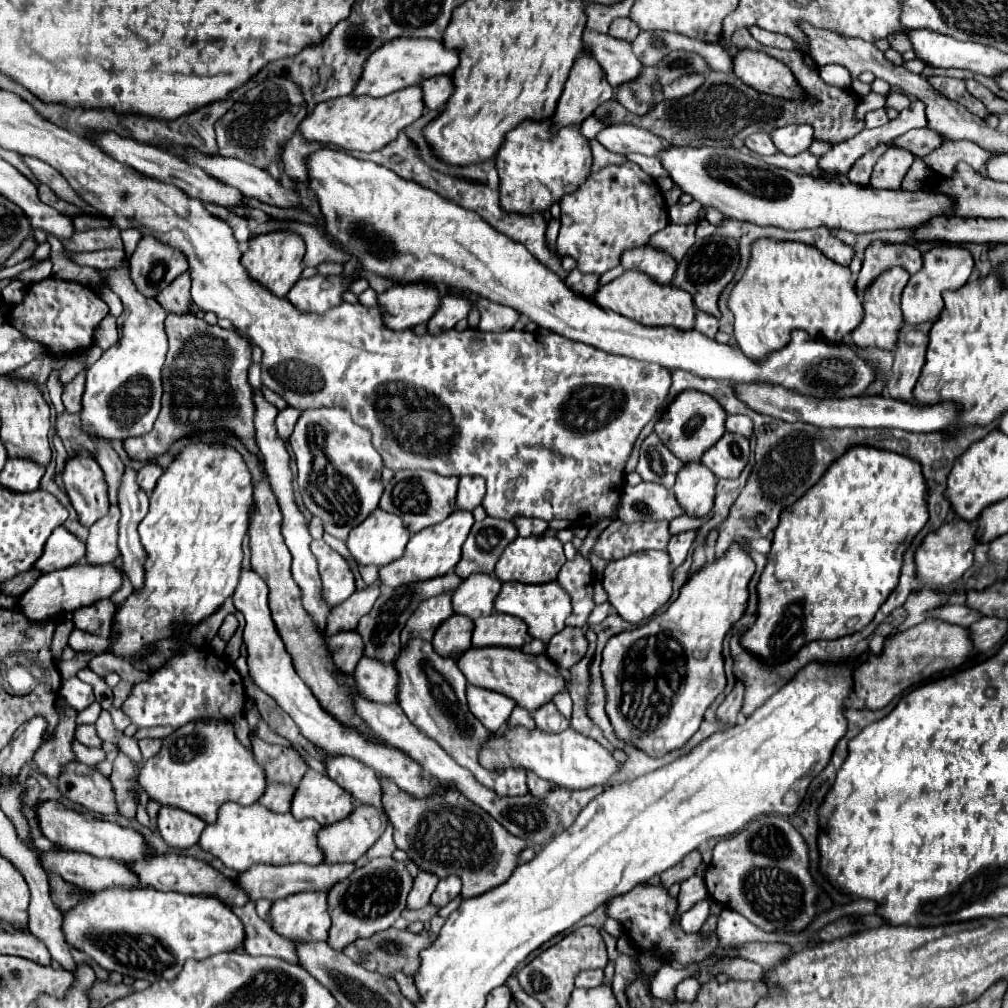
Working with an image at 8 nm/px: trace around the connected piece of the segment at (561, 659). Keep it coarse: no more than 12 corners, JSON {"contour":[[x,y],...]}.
{"contour":[[565,627],[545,645],[559,669],[573,667],[585,651],[585,631]]}

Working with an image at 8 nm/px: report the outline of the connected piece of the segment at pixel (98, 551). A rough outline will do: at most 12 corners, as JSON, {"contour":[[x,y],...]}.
{"contour":[[119,507],[91,525],[85,563],[105,565],[117,553]]}

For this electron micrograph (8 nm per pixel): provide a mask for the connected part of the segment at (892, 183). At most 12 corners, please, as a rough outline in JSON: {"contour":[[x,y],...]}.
{"contour":[[889,145],[873,167],[871,187],[899,189],[913,159]]}

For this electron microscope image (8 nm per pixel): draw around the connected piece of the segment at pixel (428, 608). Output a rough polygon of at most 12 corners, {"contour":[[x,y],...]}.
{"contour":[[451,593],[423,601],[407,619],[401,643],[433,639],[453,615]]}

